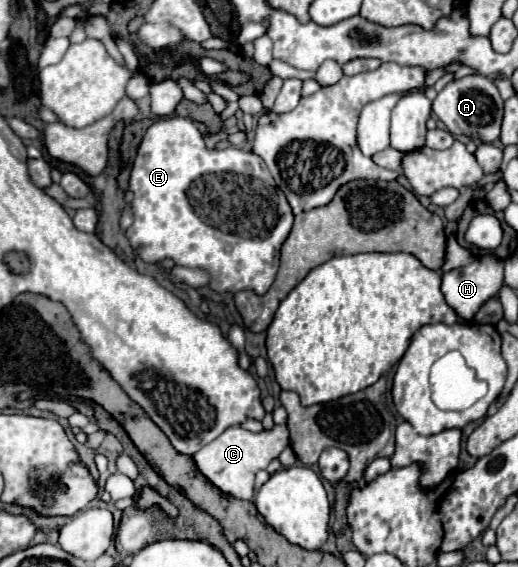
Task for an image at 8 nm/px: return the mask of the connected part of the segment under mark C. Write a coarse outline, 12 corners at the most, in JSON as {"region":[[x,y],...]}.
{"region":[[236,425],[194,455],[222,493],[252,499],[256,473],[289,445],[286,425]]}

